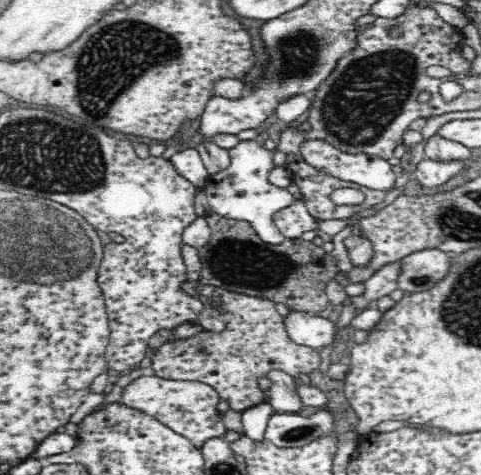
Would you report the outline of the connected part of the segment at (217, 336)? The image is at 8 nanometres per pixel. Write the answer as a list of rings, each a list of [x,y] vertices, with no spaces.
[[[201,286],[198,291],[200,291],[200,298],[202,297],[208,302],[215,302],[222,310],[231,312],[230,321],[227,321],[223,333],[203,330],[192,339],[162,344],[152,357],[155,376],[172,380],[201,381],[211,385],[219,392],[221,399],[229,401],[231,409],[244,412],[261,401],[267,401],[267,392],[261,392],[257,379],[261,375],[265,375],[269,369],[281,369],[297,378],[299,373],[311,373],[313,369],[318,369],[321,365],[319,350],[295,344],[295,341],[289,338],[285,324],[283,324],[283,316],[277,312],[275,304],[270,299],[253,297],[253,295],[245,295],[245,293],[237,293],[237,291],[227,291],[227,289],[221,290],[215,286]]]

